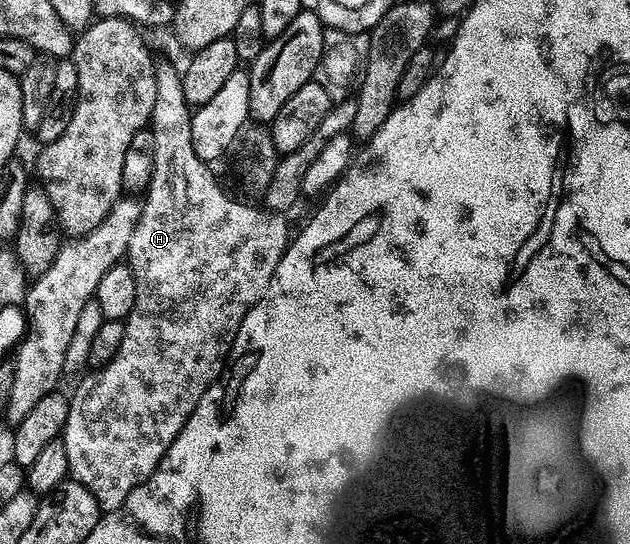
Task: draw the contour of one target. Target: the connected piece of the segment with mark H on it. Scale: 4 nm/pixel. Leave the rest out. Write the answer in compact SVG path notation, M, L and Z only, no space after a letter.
M159 62L155 66L154 72L156 73L156 105L150 114L148 129L154 134L156 157L154 158L150 188L144 192L144 198L141 200L140 221L132 233L132 241L126 250L126 259L132 269L132 277L136 281L136 305L132 305L132 313L124 321L125 335L120 342L119 351L115 353L106 367L101 368L101 370L91 370L88 373L91 375L83 374L81 376L83 379L79 381L74 395L69 396L68 421L60 436L64 449L68 453L70 475L89 489L92 497L96 497L98 506L103 512L114 511L120 505L124 505L128 493L139 487L156 470L159 461L164 457L164 453L172 445L172 441L176 441L180 429L184 429L184 425L196 409L200 397L204 397L206 390L222 374L230 357L230 346L234 343L236 333L240 329L240 321L244 321L248 309L252 305L256 305L256 301L260 301L260 297L268 289L276 265L292 238L292 230L290 231L289 225L286 224L287 216L285 214L267 211L261 206L258 206L259 208L245 207L240 200L233 199L232 196L222 192L221 185L214 180L214 175L210 172L212 170L211 164L206 163L200 157L196 157L196 149L192 149L192 125L190 124L192 108L189 103L184 101L184 85L179 68L177 66L174 68L170 63Z

